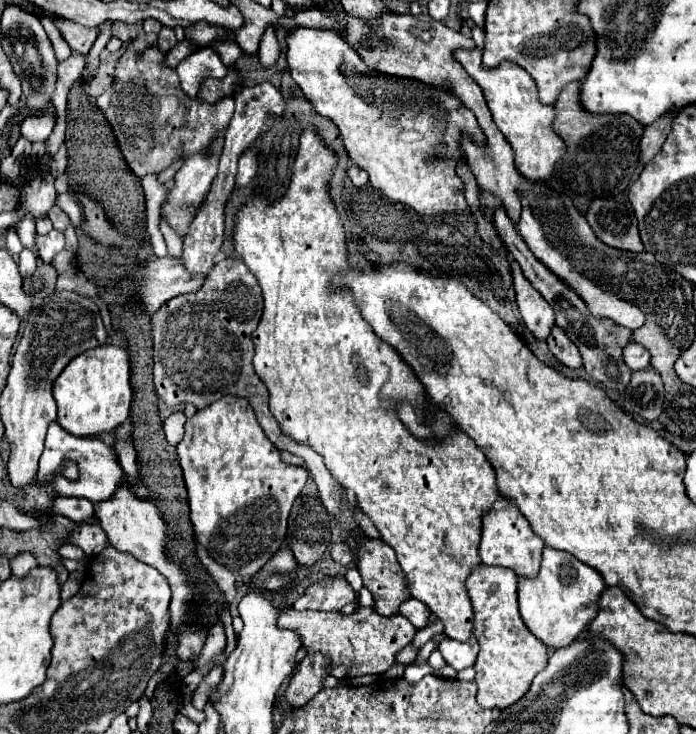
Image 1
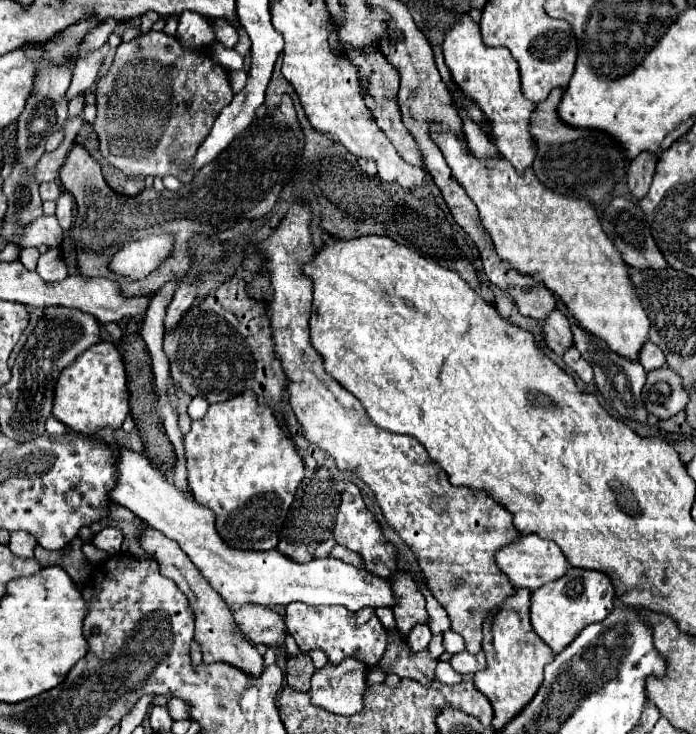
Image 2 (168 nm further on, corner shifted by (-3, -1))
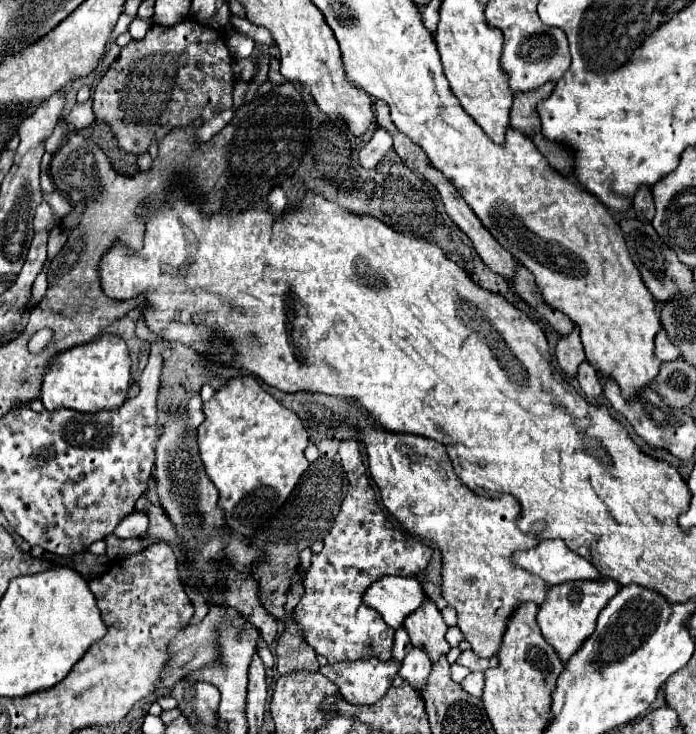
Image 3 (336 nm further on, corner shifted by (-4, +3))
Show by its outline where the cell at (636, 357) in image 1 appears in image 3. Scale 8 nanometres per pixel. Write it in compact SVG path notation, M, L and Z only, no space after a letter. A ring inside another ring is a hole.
M664 329L656 335L656 357L660 361L674 361L680 357L680 349L670 341L670 337Z

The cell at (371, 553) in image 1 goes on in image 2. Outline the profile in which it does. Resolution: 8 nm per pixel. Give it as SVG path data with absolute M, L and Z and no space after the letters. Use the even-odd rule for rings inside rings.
M397 569L389 577L389 581L393 585L393 595L397 599L397 603L391 607L393 615L395 615L395 623L397 623L397 629L403 635L407 635L413 625L427 623L425 597L417 589L411 575L407 571L403 571L403 569Z

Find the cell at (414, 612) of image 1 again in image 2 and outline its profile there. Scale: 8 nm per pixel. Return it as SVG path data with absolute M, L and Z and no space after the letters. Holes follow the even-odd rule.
M417 623L417 627L413 627L413 631L409 633L409 643L413 651L425 651L427 643L431 641L431 631L425 623Z

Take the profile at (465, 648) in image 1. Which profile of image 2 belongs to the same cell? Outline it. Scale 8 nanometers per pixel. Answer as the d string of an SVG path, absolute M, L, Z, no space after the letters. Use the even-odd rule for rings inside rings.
M461 651L461 653L455 653L451 657L451 667L457 671L457 673L477 673L481 669L487 667L485 663L485 653L479 651L479 653L469 653L469 651Z

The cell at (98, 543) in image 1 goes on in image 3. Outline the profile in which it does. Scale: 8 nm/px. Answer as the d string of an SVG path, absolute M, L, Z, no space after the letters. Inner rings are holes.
M134 511L116 527L114 535L118 535L120 539L128 539L128 537L140 537L146 531L148 531L148 515L142 511Z

